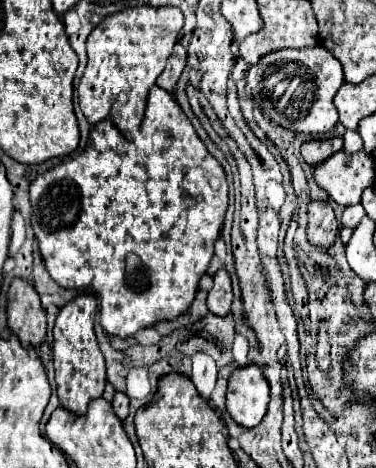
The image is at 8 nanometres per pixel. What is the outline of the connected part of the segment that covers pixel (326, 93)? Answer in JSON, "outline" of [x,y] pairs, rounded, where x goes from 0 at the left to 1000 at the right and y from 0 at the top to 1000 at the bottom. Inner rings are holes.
{"outline":[[[761,103],[707,115],[686,141],[665,141],[654,158],[660,188],[681,226],[723,261],[777,282],[872,282],[899,261],[899,239],[883,218],[915,175],[910,137],[862,103]]]}

